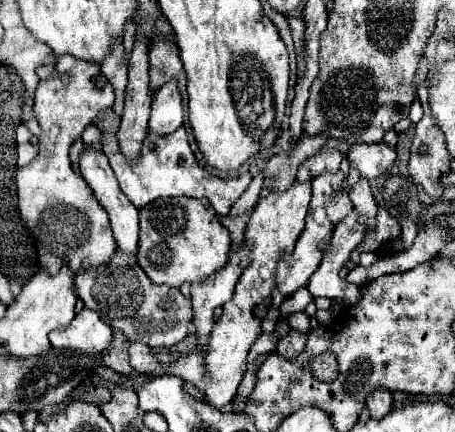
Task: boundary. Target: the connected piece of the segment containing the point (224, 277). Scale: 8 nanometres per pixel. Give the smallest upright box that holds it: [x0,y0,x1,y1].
[190,245,250,351]

